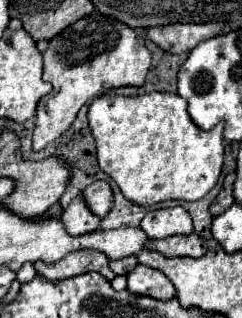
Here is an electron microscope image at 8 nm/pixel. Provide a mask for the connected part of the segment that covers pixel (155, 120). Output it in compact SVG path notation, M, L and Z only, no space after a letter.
M155 91L155 93L145 93L145 95L131 95L131 97L125 97L125 95L103 95L103 97L97 97L91 107L89 107L89 127L93 131L93 137L95 137L95 143L97 143L97 159L99 159L99 167L119 185L121 193L129 199L129 201L135 201L139 205L155 205L155 203L161 203L161 201L197 201L201 197L205 197L219 181L219 175L221 175L221 167L223 167L223 155L225 155L225 145L223 145L223 127L225 125L215 125L213 129L209 131L203 131L199 129L193 119L189 117L189 111L187 111L187 101L177 95L177 93L167 93L167 91Z

